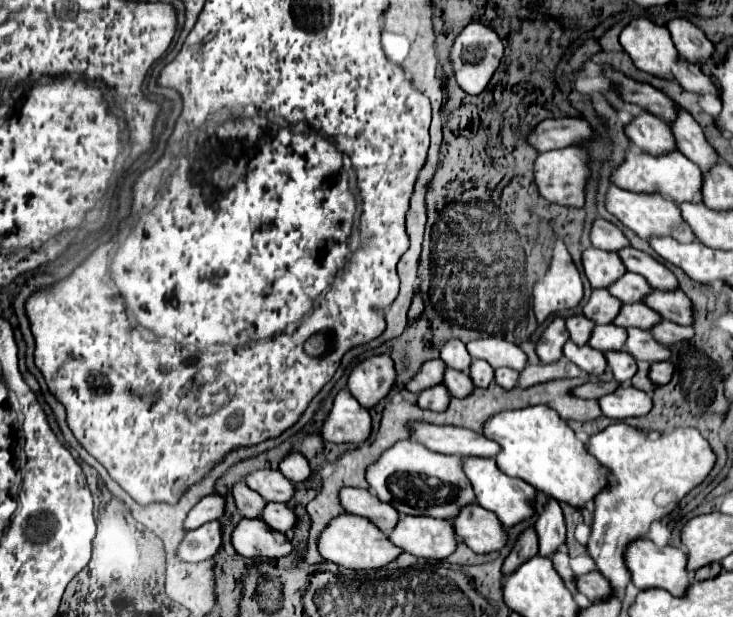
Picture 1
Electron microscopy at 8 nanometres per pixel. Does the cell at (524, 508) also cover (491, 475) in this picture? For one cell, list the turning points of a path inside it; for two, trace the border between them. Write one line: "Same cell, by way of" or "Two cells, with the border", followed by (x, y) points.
Same cell, by way of (509, 493)

